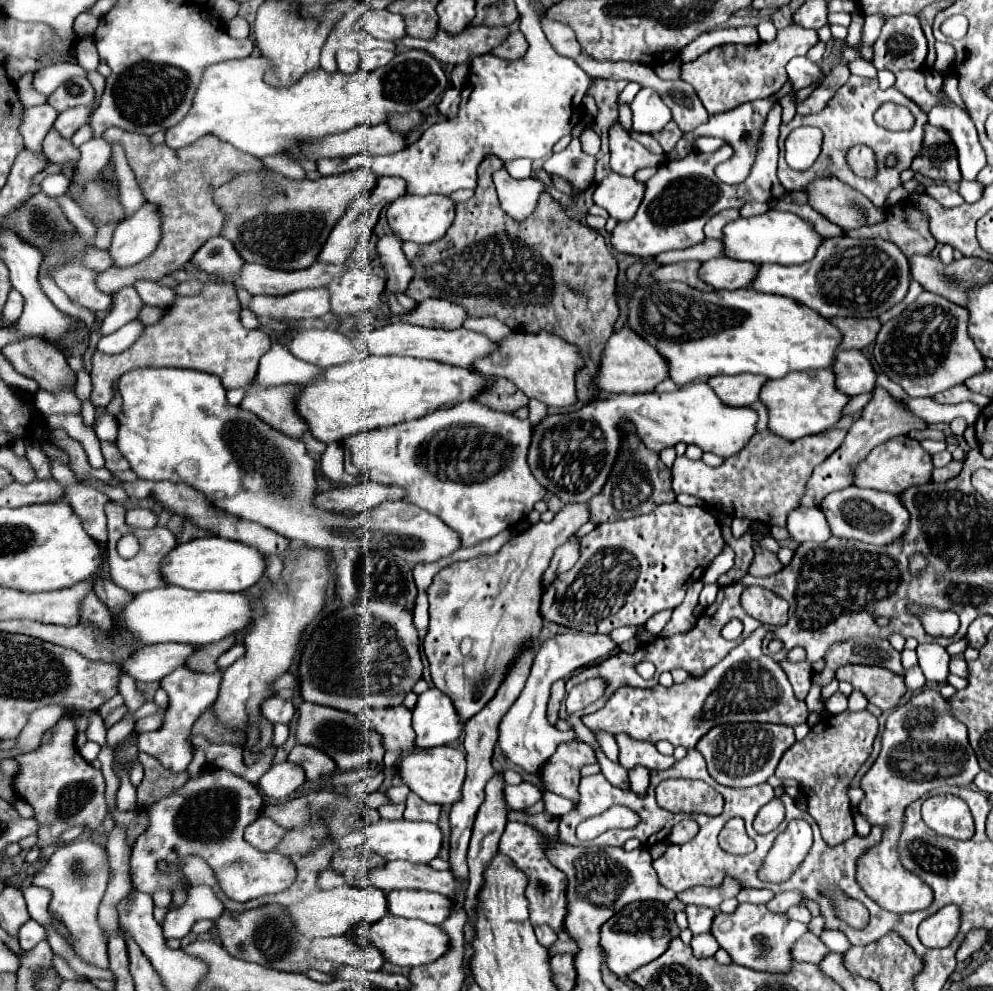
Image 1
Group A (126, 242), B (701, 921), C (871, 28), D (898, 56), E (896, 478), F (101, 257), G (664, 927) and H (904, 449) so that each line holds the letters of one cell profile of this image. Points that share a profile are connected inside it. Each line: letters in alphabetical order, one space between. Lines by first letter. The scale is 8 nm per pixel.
A
B
C
D
E H
F
G

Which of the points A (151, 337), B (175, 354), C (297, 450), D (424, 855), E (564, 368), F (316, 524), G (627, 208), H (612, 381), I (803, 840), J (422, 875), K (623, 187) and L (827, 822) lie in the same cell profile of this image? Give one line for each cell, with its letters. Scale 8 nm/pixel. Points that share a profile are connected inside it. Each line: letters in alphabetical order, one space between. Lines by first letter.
A B
C F
D
E
G K
H
I
J
L

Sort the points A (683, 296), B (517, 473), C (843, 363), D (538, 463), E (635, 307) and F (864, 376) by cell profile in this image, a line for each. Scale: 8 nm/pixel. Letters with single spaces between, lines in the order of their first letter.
A E
B
C F
D

